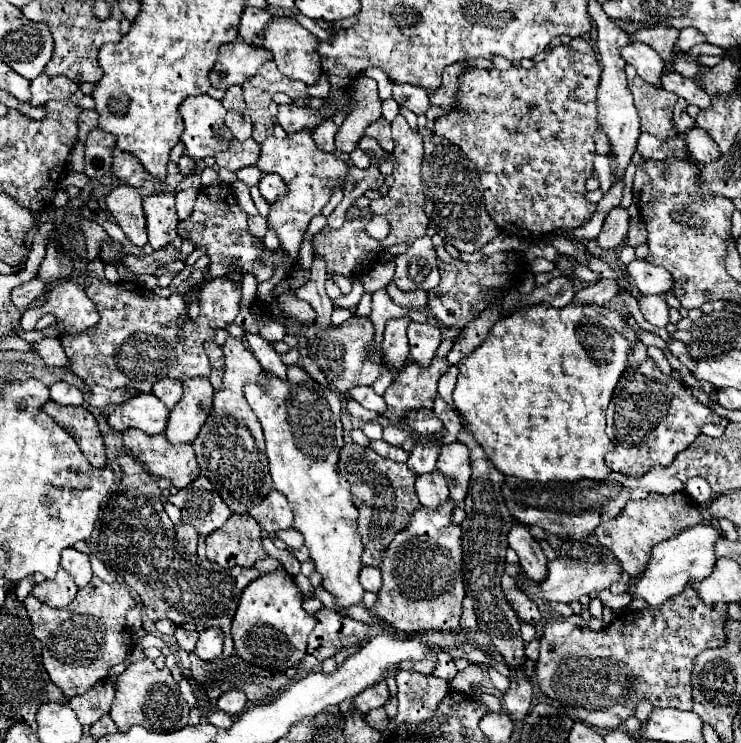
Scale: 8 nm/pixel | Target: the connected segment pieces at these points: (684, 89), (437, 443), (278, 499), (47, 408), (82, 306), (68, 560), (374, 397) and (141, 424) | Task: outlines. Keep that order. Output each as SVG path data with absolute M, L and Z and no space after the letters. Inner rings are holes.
M668 70L660 76L660 84L664 90L674 92L676 96L682 96L688 104L694 104L698 108L710 108L710 96L692 78L686 78L674 70Z
M432 436L432 438L420 438L416 442L416 448L412 450L410 458L408 458L408 466L412 470L420 474L426 474L426 472L432 472L432 468L436 466L436 460L438 460L438 454L440 454L440 448L444 446L442 442L442 436Z
M270 490L268 496L250 510L250 516L260 524L262 530L274 534L278 530L288 530L294 526L294 516L286 496L278 490Z
M48 400L44 404L44 412L48 412L48 416L52 416L64 430L68 430L74 436L74 440L78 442L80 450L92 466L104 468L108 464L106 446L98 422L84 406L60 406Z
M68 278L64 282L56 282L48 290L48 298L43 306L28 308L22 314L20 326L24 330L34 330L36 322L47 313L58 318L58 324L64 324L64 332L82 332L84 328L92 328L100 316L92 300L86 296L86 290Z
M66 548L62 552L60 566L72 574L72 578L74 578L74 582L78 586L84 586L84 584L88 584L92 580L92 568L90 568L88 556L74 550L74 548Z
M370 386L352 388L350 396L352 396L356 402L360 402L364 408L368 408L368 410L374 410L374 412L378 412L378 414L384 414L384 412L386 412L386 402L384 402L384 398L382 398L380 394L376 394L374 388L370 388Z
M138 394L132 400L120 404L114 408L114 412L108 416L108 424L114 430L128 430L138 428L146 434L162 434L168 422L170 410L166 404L150 394Z

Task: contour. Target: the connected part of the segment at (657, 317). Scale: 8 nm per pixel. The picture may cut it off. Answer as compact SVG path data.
M642 296L638 300L638 306L650 324L658 328L664 328L668 324L668 304L660 296Z

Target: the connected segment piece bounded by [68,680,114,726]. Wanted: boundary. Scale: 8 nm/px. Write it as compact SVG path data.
M106 680L90 688L86 694L72 698L68 706L76 710L76 716L82 722L82 726L92 726L110 712L112 700L114 700L114 686Z

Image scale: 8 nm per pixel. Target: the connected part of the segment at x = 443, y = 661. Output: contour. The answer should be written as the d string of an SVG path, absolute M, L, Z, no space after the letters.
M442 652L438 656L438 666L436 666L436 670L432 674L438 676L438 678L442 678L442 680L446 680L446 682L452 682L452 678L456 676L456 672L458 670L454 666L454 658L448 652Z

